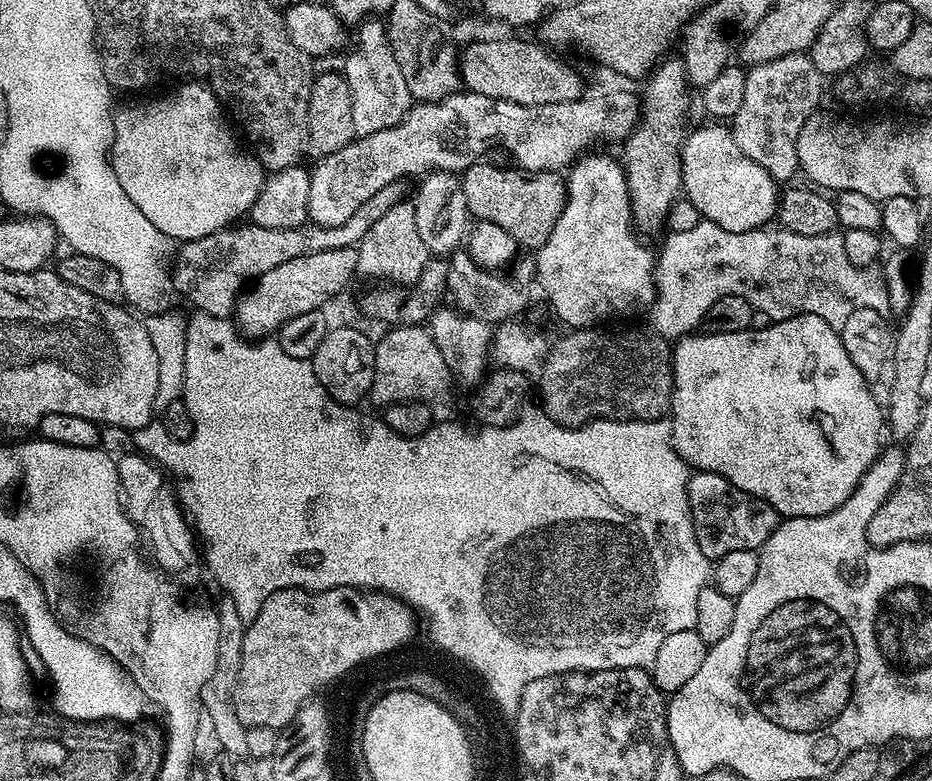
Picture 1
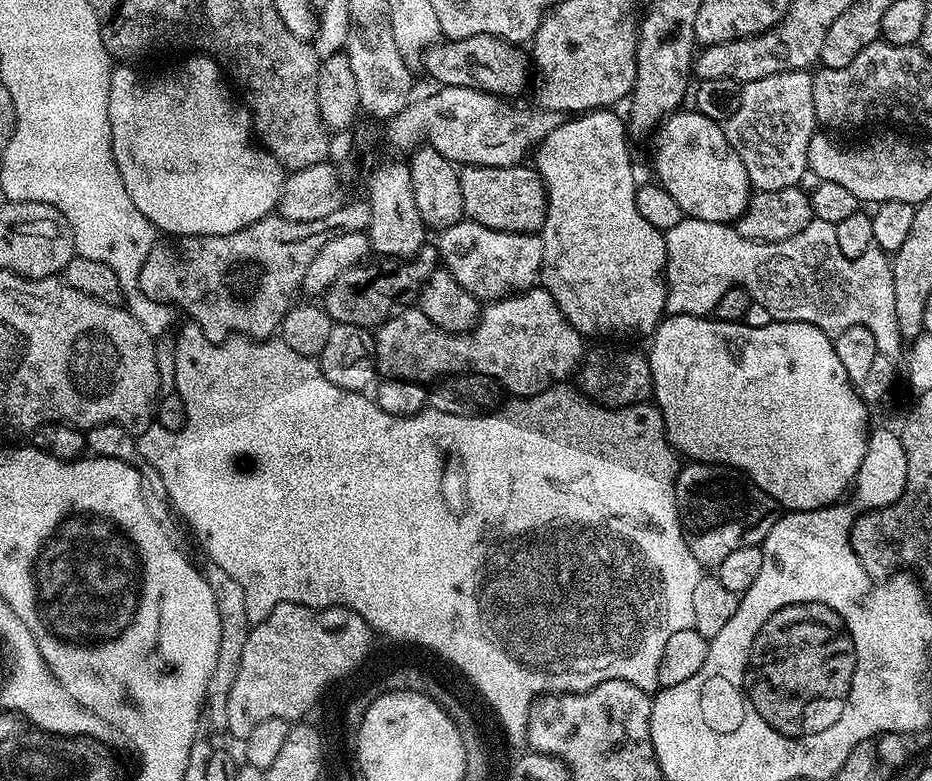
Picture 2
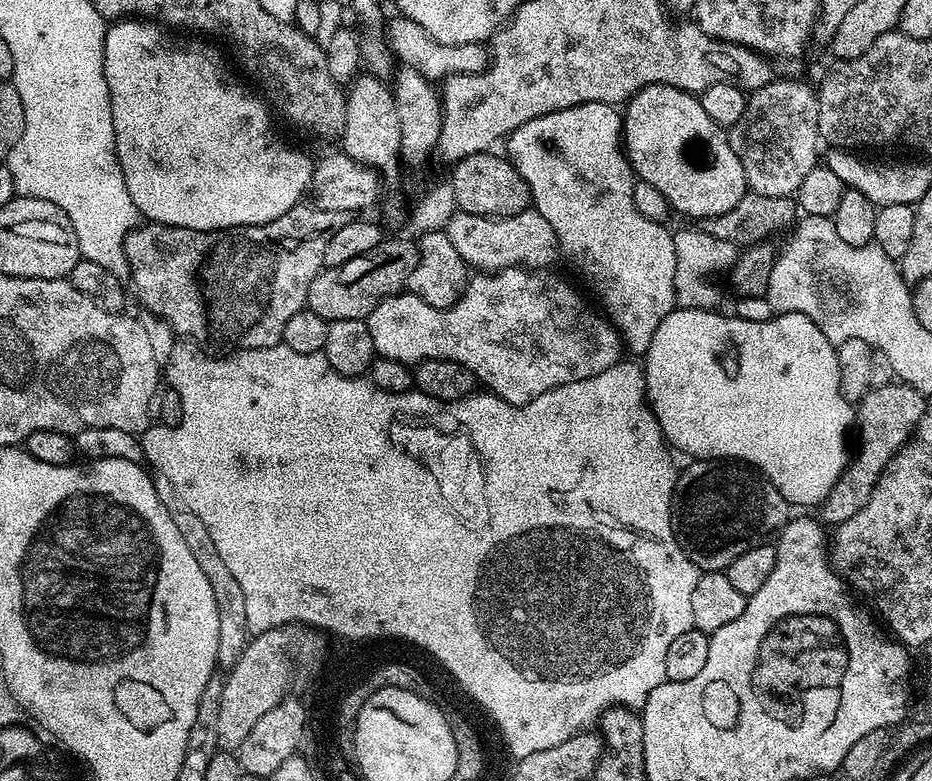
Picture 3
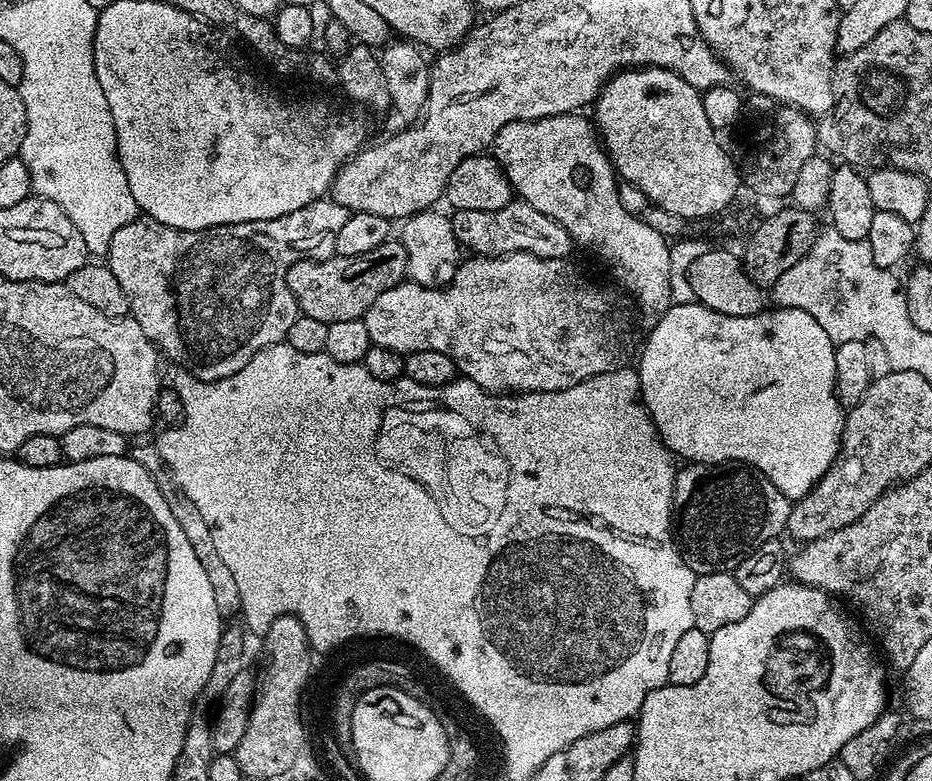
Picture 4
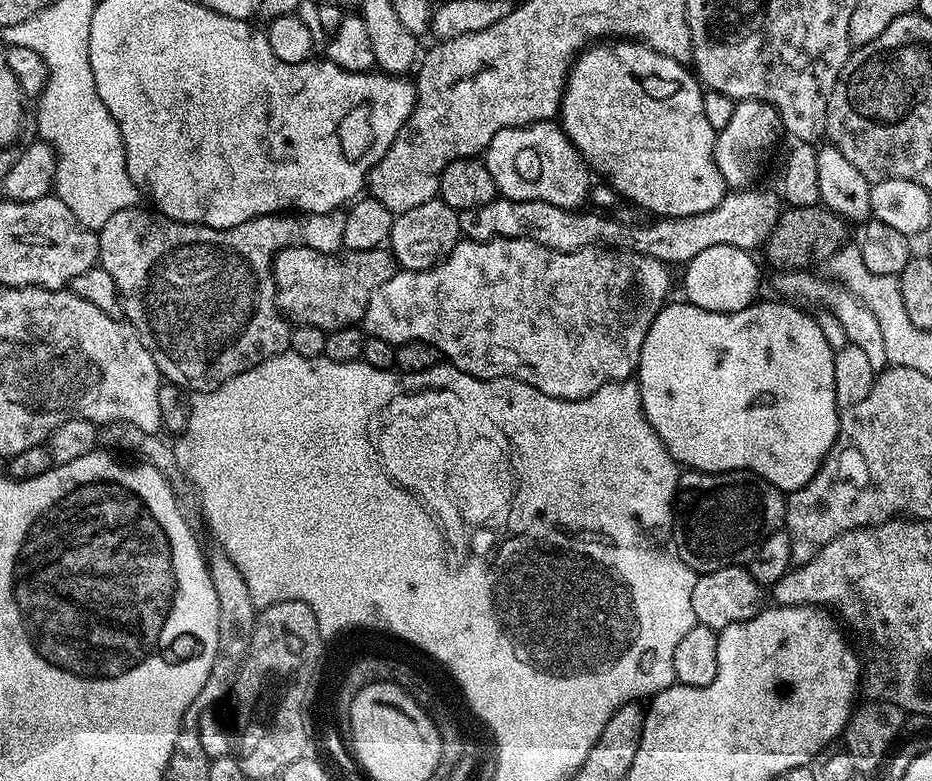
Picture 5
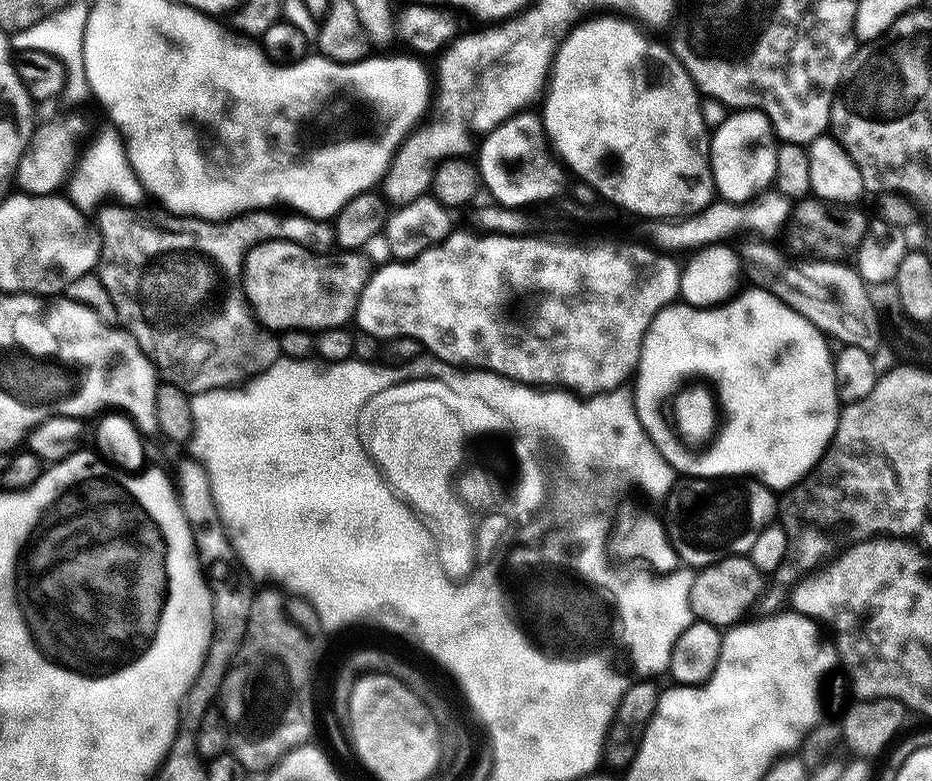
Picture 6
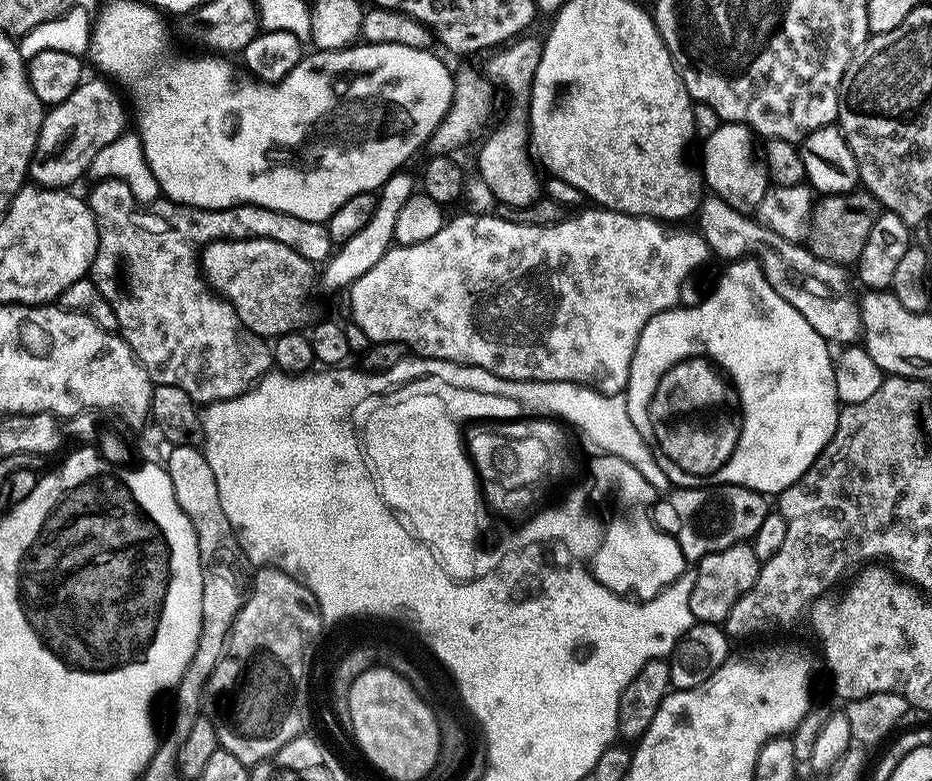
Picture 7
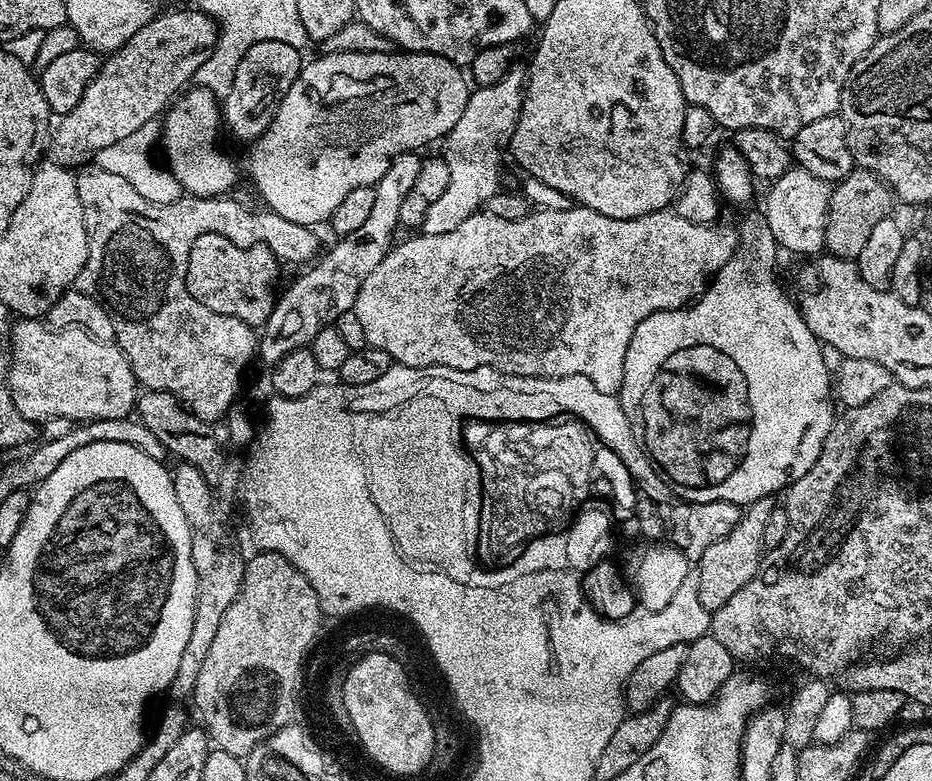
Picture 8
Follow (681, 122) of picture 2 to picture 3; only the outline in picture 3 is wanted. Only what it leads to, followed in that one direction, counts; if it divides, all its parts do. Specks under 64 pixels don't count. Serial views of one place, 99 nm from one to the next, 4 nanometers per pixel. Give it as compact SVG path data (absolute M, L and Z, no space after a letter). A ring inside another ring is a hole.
M650 84L647 88L641 88L631 100L627 101L626 107L623 109L623 151L627 155L629 164L633 173L639 179L645 180L662 192L667 198L669 205L673 209L676 208L684 216L692 216L691 218L699 218L706 216L718 216L720 214L726 214L728 210L731 210L736 206L744 194L749 191L748 184L746 182L746 175L742 170L742 164L734 154L734 150L728 145L728 138L725 129L719 128L718 125L706 115L706 110L702 110L699 99L693 93L684 92L680 88L671 88L669 84Z

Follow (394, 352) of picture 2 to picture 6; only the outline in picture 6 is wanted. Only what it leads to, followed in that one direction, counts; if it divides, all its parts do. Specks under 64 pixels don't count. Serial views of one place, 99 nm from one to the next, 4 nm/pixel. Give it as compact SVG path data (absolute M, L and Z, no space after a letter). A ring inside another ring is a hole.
M453 230L441 244L427 248L412 260L393 259L392 264L377 267L369 276L360 295L354 317L354 324L357 324L355 327L381 342L387 342L399 336L414 338L420 343L421 349L428 351L429 348L432 351L429 353L435 359L445 360L447 364L467 366L472 370L496 372L508 380L517 380L520 384L559 386L584 398L614 392L633 379L635 370L640 364L640 351L642 342L646 338L646 330L652 325L657 314L680 295L679 278L682 264L675 255L661 251L656 246L647 248L644 244L635 244L632 240L616 240L613 244L559 244L556 240L543 240L540 236L532 236L533 234L504 236L476 232Z

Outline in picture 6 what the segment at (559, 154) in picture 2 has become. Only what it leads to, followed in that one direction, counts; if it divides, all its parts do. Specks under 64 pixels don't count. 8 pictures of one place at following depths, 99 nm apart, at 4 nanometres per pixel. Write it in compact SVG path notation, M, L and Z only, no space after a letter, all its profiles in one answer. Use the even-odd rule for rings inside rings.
M521 110L509 116L506 122L499 124L478 144L480 160L478 171L483 187L493 201L505 208L523 209L524 204L536 204L539 200L551 202L561 195L560 187L564 184L565 169L550 147L544 134L544 121L532 110Z

